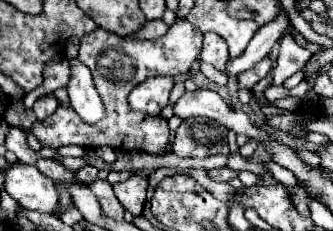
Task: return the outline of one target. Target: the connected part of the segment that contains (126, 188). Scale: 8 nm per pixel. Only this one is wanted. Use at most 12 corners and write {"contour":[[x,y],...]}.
{"contour":[[134,175],[116,183],[114,193],[126,211],[140,215],[148,179]]}

